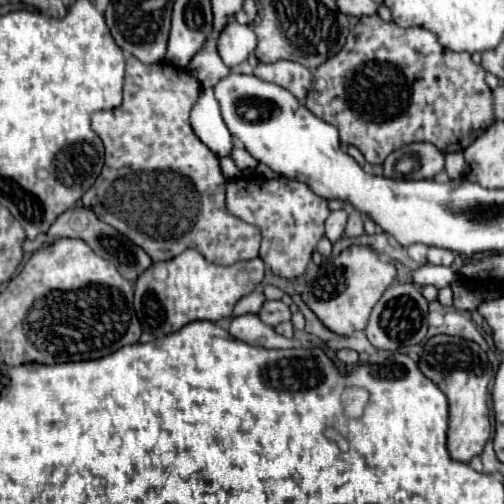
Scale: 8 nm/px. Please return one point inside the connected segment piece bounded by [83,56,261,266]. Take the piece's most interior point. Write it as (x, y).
(161, 187)

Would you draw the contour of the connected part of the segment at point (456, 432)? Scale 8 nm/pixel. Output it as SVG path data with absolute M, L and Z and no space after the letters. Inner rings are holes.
M439 334L425 342L419 356L419 370L435 382L449 400L449 432L447 450L453 460L469 462L473 456L483 452L485 442L491 434L489 408L487 408L487 386L493 376L493 368L487 354L473 340Z

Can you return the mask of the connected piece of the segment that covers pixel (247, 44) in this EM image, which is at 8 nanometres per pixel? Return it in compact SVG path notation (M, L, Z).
M237 20L229 22L217 38L217 52L229 68L241 64L255 50L255 46L255 32L247 24L239 24Z

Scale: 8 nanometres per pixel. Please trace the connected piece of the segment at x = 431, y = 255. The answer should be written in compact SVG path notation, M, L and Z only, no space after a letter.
M429 248L427 252L427 262L429 264L441 264L441 266L451 266L453 264L453 252L443 250L443 248Z

